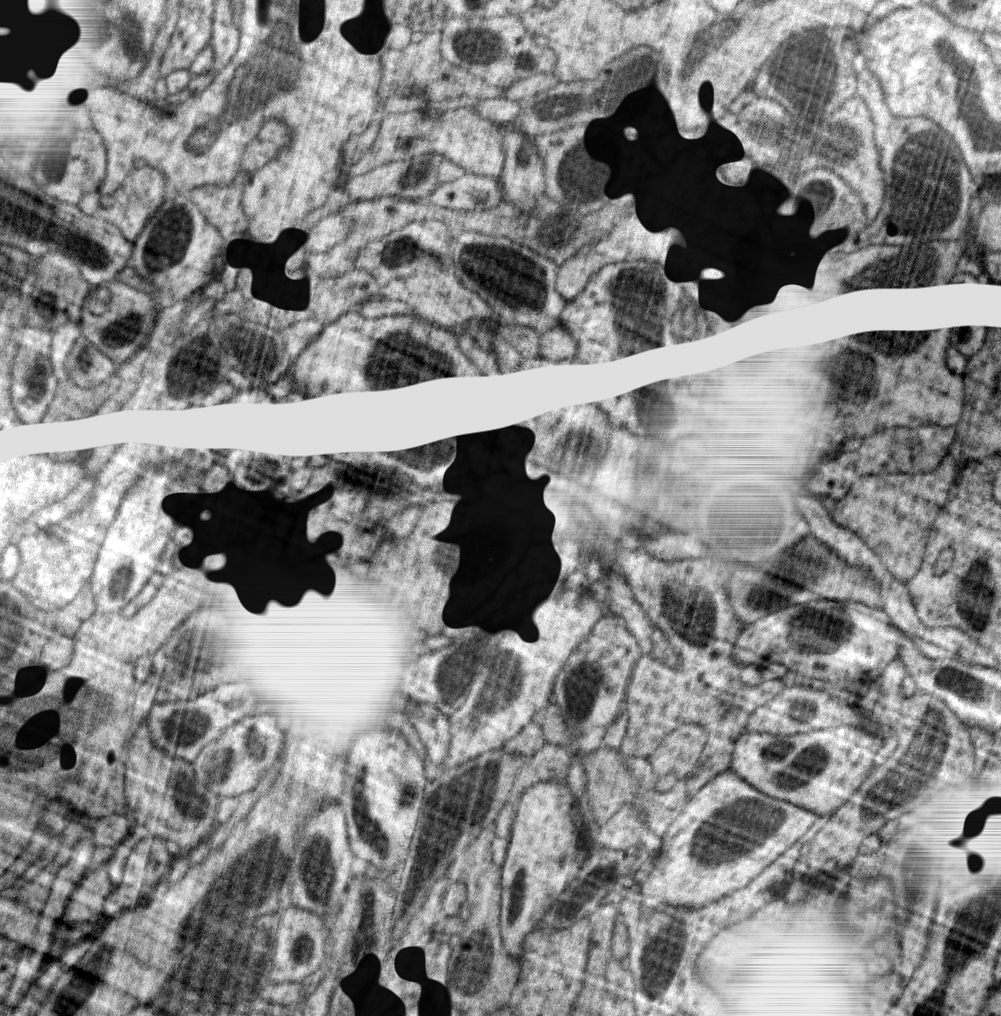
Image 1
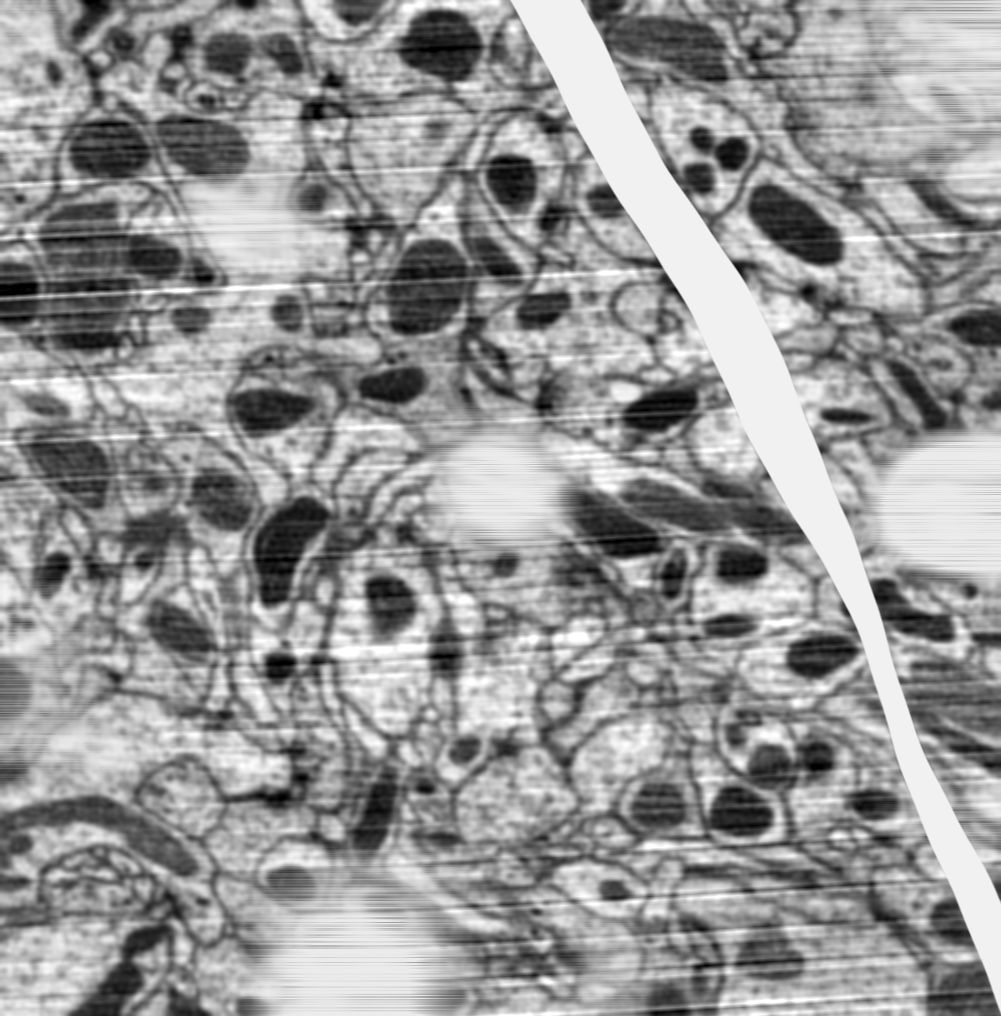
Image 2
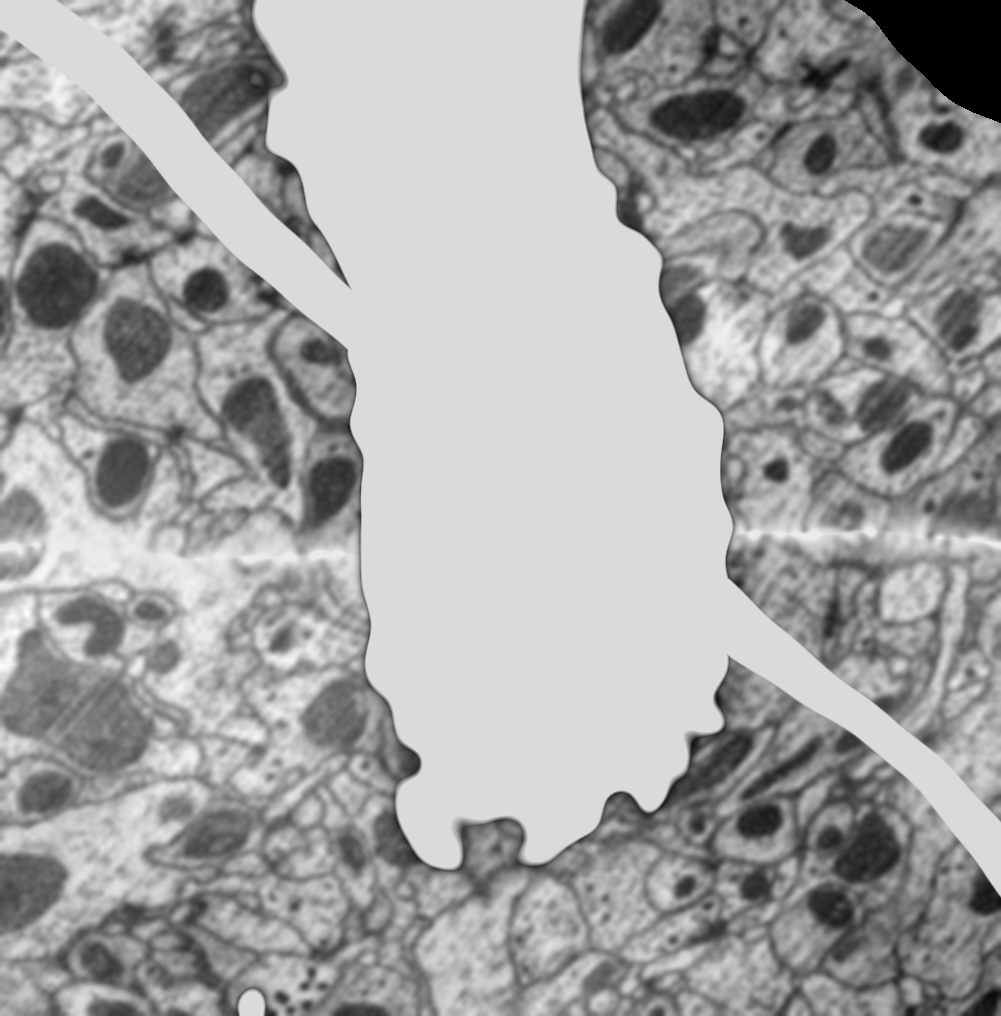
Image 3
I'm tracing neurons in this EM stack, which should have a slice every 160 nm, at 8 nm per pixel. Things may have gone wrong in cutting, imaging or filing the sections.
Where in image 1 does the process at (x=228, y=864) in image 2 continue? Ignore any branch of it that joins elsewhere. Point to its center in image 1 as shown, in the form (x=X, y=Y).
(x=222, y=206)

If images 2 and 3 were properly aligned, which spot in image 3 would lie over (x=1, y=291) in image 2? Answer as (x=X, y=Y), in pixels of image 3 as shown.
(x=38, y=791)

